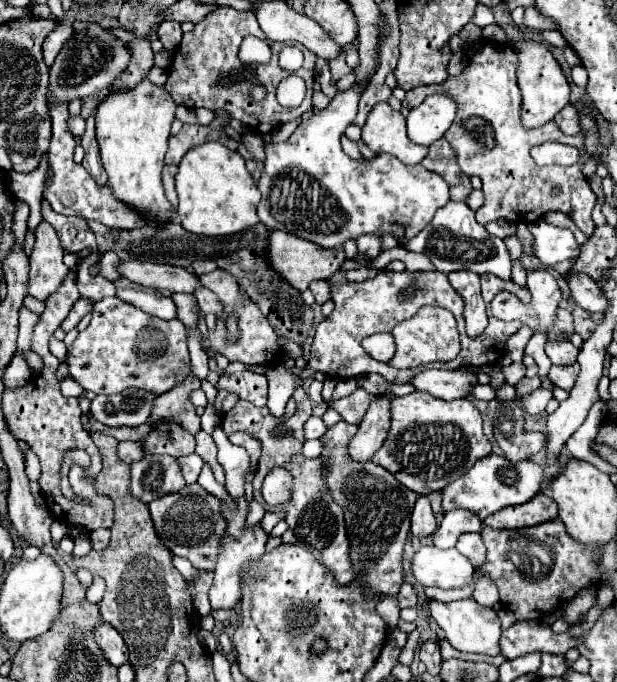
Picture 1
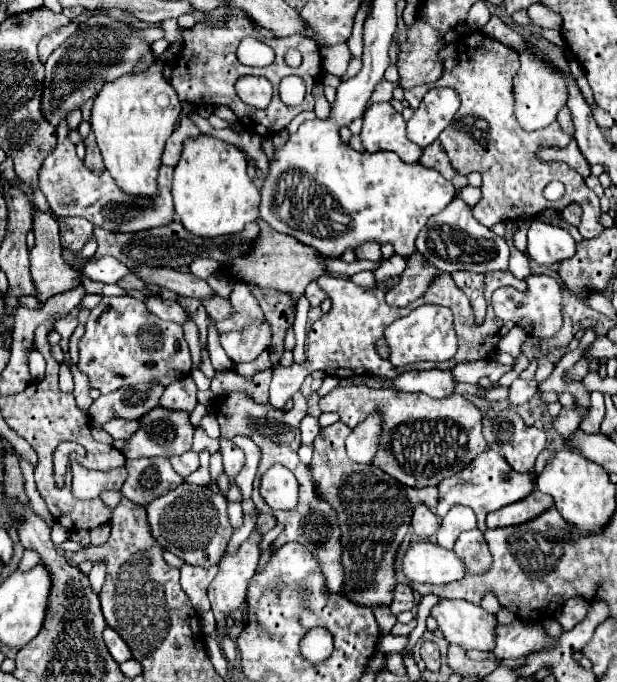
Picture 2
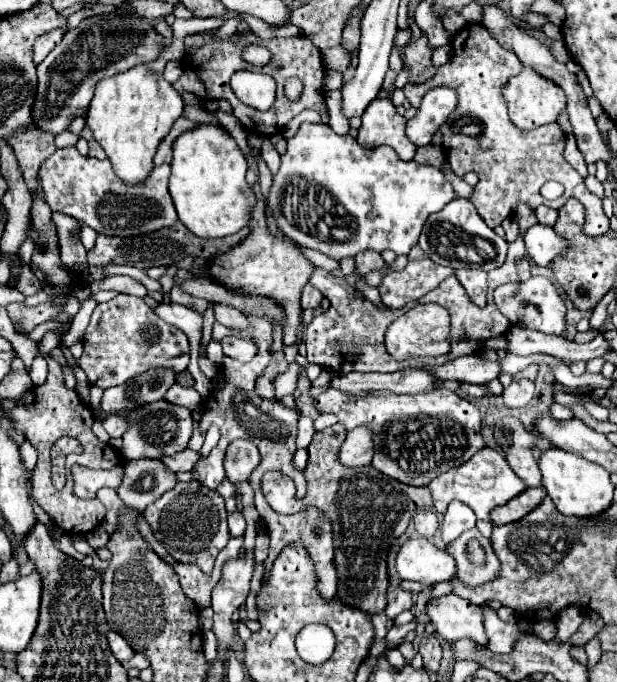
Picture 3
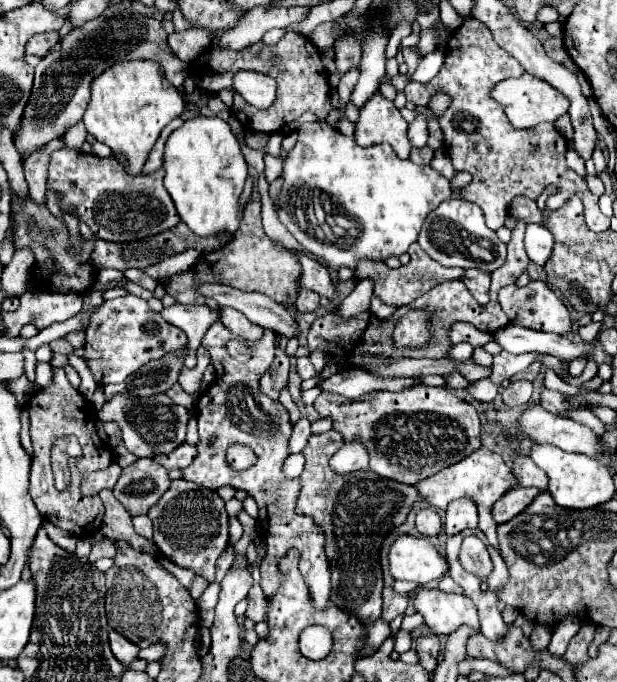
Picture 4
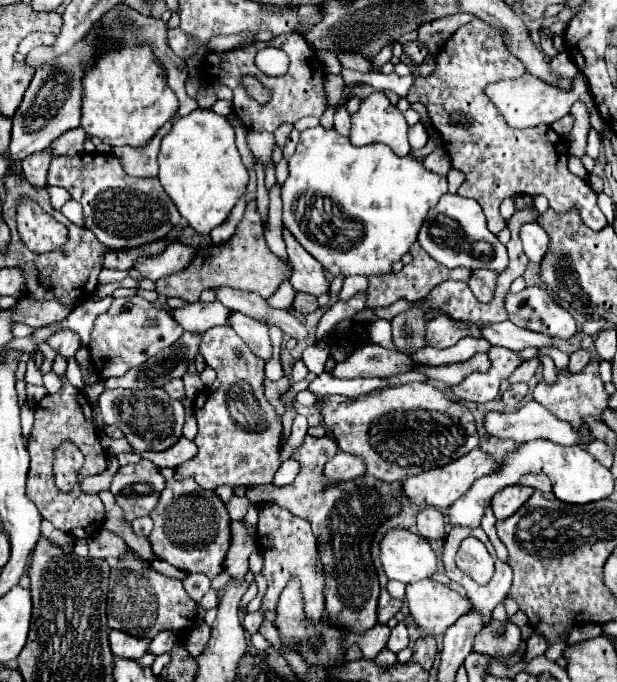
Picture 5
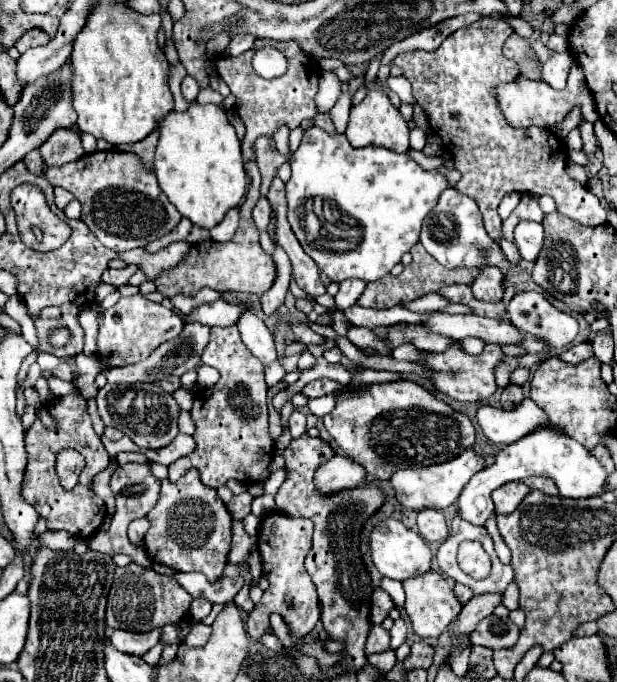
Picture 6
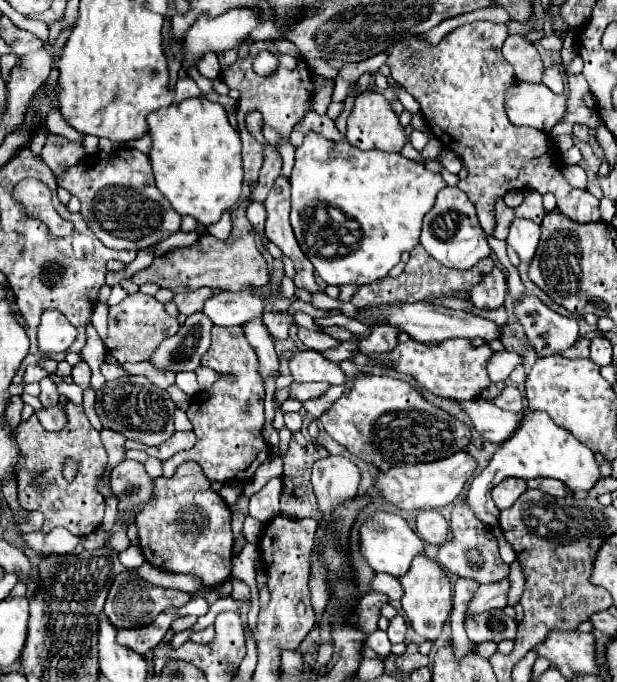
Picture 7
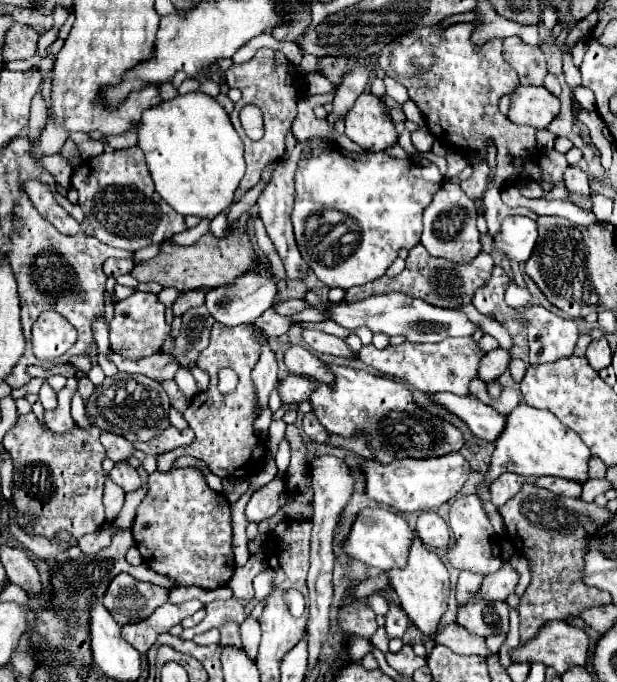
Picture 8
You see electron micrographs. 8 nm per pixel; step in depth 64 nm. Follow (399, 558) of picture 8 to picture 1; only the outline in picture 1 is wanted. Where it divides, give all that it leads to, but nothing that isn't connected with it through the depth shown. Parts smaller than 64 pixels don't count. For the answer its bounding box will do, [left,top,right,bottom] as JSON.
[412,544,474,588]

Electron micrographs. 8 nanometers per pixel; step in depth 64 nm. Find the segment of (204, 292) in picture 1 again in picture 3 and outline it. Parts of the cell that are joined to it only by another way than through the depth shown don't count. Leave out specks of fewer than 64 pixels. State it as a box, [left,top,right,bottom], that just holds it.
[214,304,250,332]

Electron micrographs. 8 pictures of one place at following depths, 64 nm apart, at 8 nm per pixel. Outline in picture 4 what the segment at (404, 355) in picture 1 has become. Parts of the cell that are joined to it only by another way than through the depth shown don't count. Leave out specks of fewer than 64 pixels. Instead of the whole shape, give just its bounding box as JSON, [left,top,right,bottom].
[394,312,428,346]

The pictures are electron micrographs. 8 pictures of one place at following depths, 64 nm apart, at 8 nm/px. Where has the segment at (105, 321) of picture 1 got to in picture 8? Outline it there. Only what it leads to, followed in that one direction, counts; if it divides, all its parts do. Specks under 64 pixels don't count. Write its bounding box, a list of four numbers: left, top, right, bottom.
[110,290,170,358]

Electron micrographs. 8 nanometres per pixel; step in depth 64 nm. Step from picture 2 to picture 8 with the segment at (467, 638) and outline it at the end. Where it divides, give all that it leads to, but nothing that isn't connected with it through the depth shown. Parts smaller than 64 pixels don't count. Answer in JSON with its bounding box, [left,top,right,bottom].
[388,534,450,632]

